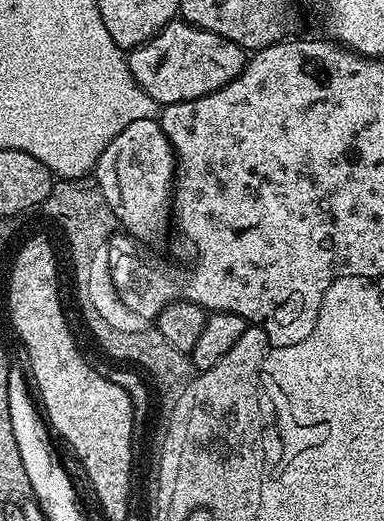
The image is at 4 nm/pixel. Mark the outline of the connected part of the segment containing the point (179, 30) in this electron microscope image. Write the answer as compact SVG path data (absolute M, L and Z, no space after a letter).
M177 18L171 20L157 36L150 38L142 46L131 49L127 53L127 58L130 74L134 74L138 86L142 86L142 90L146 90L146 94L150 94L150 98L154 98L157 105L163 106L183 100L202 98L226 86L231 80L240 76L240 71L246 63L246 52L245 49L239 48L237 44L218 34L202 30L195 24L185 24L183 20Z

